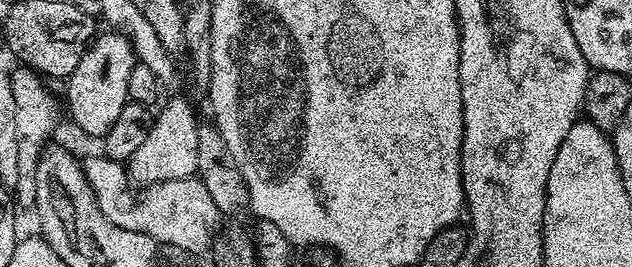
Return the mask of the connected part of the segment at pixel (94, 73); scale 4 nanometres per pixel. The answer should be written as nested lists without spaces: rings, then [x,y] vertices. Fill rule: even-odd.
[[[123,34],[98,35],[89,49],[79,58],[79,66],[75,66],[72,76],[68,77],[69,96],[73,99],[73,120],[81,128],[89,128],[89,132],[97,138],[103,138],[111,126],[115,126],[115,118],[119,118],[119,110],[130,103],[127,94],[127,78],[131,78],[131,49],[129,39]]]

